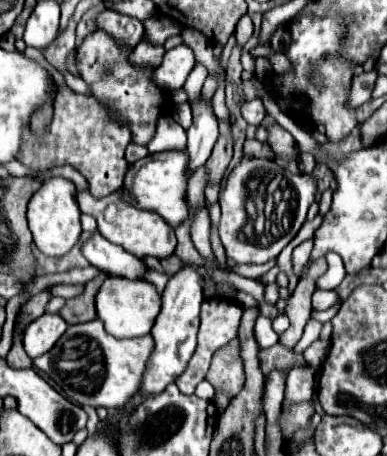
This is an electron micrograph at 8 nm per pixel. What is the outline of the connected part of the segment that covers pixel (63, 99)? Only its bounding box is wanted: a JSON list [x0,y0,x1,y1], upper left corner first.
[16,86,130,198]

